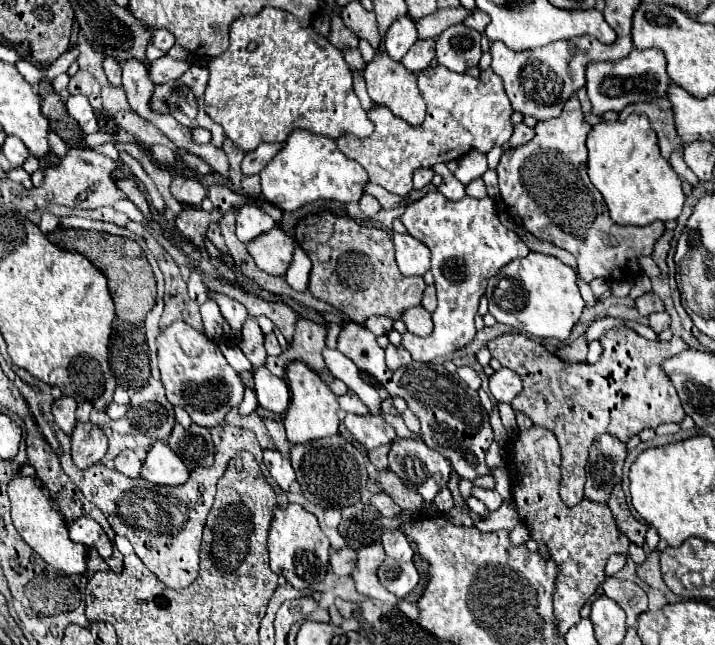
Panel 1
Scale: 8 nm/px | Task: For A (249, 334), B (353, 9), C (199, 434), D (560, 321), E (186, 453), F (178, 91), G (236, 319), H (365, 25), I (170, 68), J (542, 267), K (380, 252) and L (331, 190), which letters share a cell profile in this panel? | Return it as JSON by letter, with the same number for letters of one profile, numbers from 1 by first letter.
{"A":1,"B":2,"C":3,"D":4,"E":3,"F":5,"G":6,"H":2,"I":7,"J":4,"K":8,"L":9}

